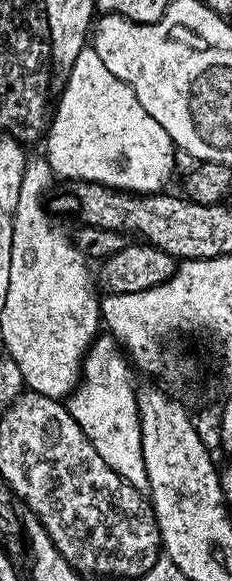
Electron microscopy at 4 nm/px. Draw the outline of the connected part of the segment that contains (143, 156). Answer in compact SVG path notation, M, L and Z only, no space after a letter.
M92 45L81 49L66 77L68 79L64 91L59 103L57 100L44 139L44 156L51 172L57 178L80 179L82 183L106 185L126 192L143 195L159 192L172 171L176 154L176 146L168 131L145 111L136 93L122 79L113 75L112 71L108 71Z

